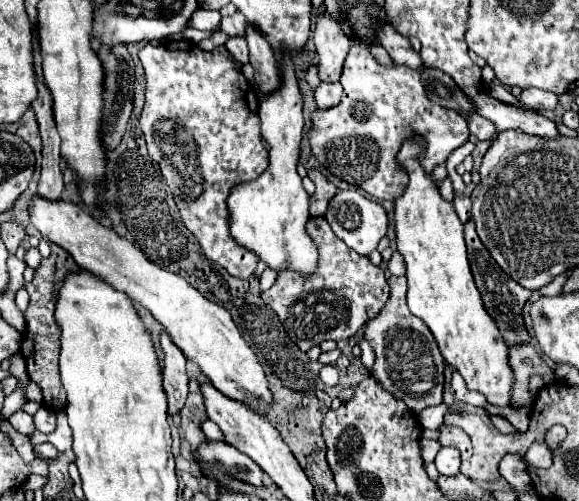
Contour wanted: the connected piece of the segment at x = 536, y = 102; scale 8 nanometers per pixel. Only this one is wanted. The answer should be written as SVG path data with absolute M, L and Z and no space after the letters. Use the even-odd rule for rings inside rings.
M523 89L519 95L519 103L535 109L535 111L547 111L555 109L557 105L557 95L541 89Z

